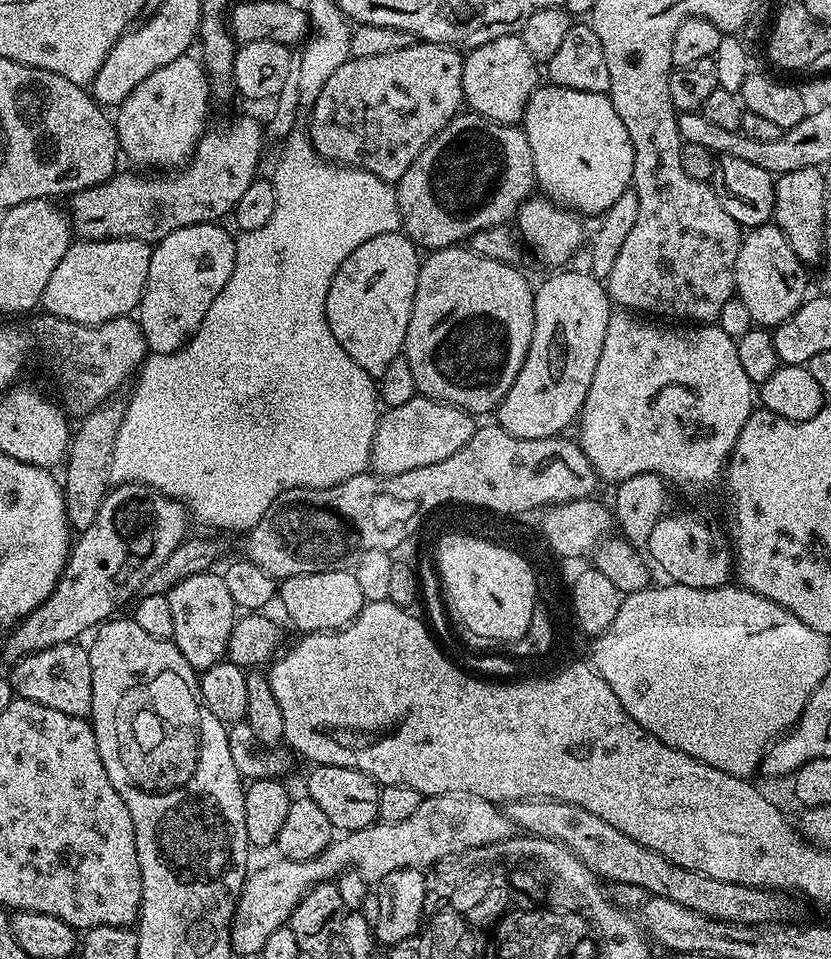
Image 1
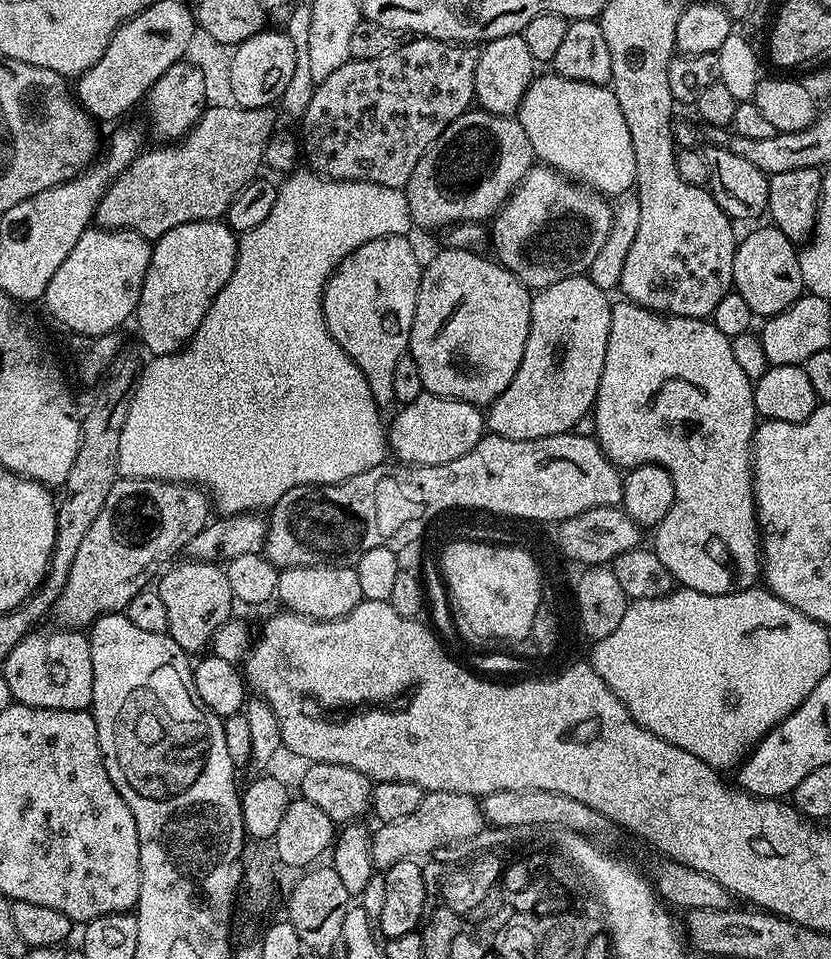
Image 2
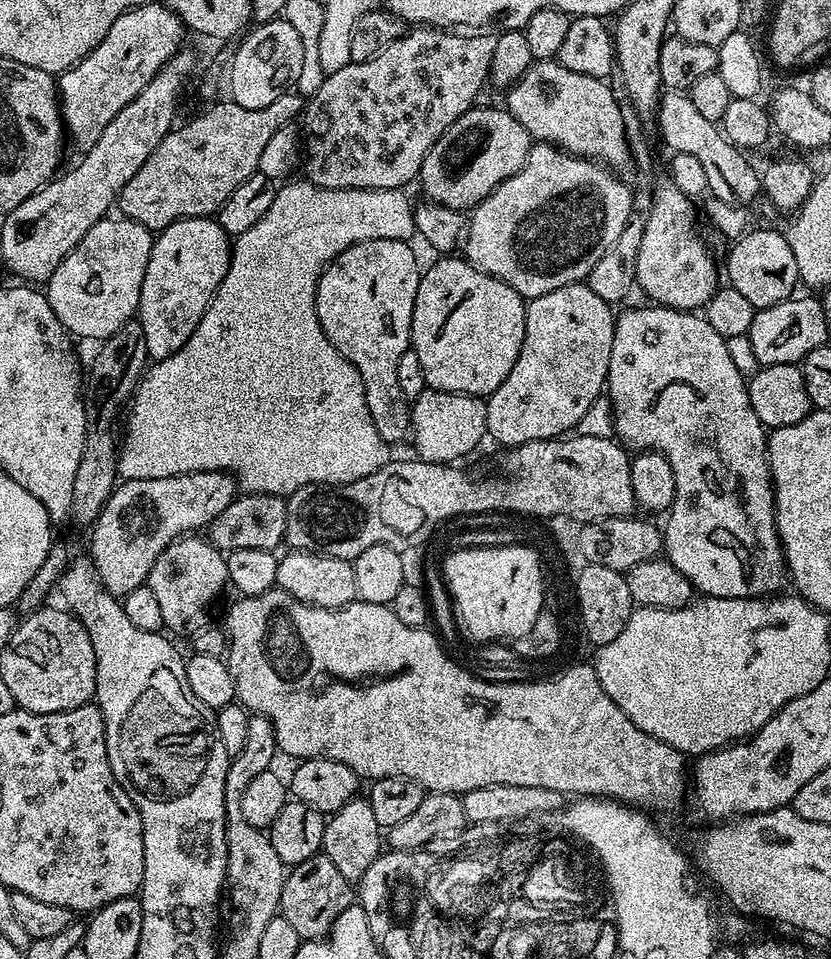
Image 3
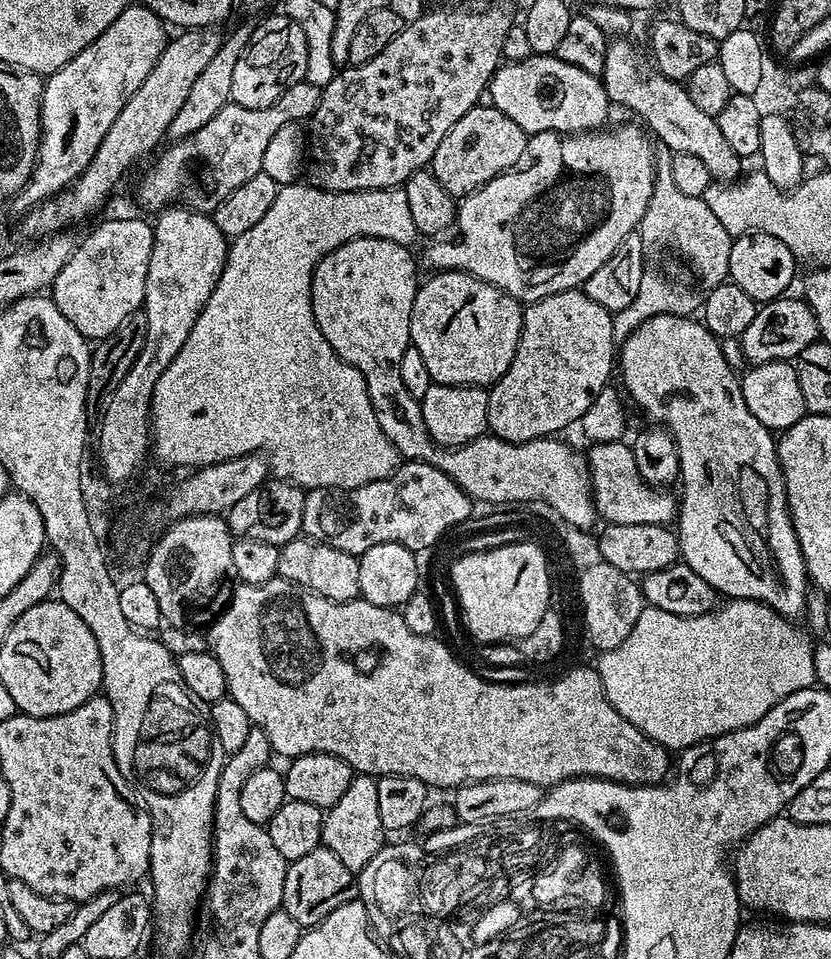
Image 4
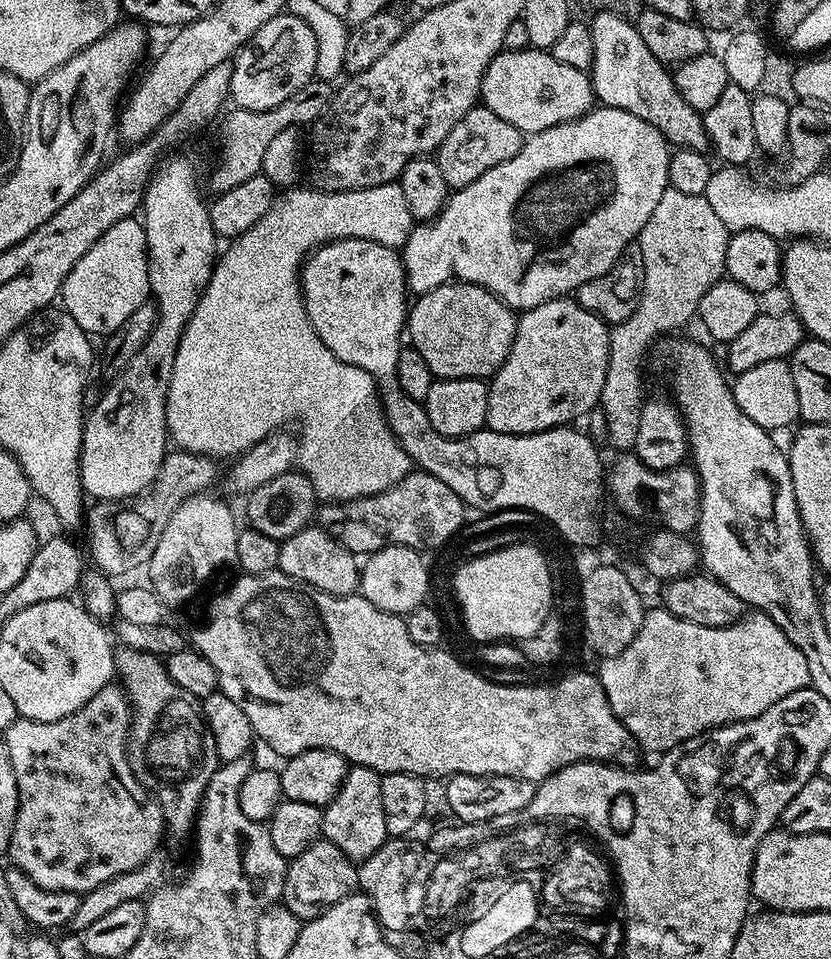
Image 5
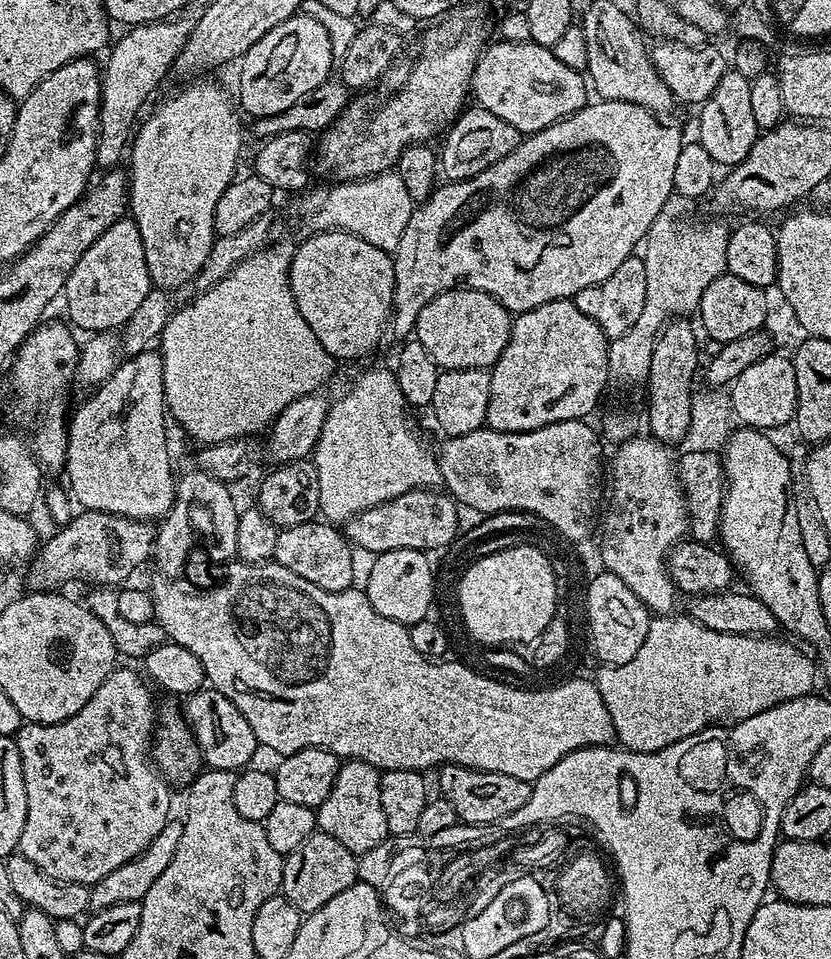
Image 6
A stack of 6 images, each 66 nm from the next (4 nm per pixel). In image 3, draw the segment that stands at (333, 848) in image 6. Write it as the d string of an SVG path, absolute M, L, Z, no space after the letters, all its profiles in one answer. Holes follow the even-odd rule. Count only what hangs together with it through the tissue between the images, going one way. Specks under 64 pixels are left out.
M317 854L311 856L306 862L295 865L295 867L285 875L279 915L284 916L286 922L290 922L290 926L294 926L294 930L298 930L301 941L322 940L327 937L328 931L334 926L338 914L342 914L342 910L346 910L353 903L353 881L345 878L340 871L335 868L334 862L330 862L330 858L326 858L323 854Z

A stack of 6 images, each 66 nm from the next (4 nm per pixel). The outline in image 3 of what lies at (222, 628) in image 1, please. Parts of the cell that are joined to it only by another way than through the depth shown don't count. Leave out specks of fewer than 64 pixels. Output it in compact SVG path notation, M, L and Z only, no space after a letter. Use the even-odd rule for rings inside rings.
M189 534L158 554L158 562L154 562L146 583L150 590L154 590L161 606L164 628L169 633L191 634L209 627L212 607L224 588L229 587L228 561L225 553L214 547L211 540L200 534Z

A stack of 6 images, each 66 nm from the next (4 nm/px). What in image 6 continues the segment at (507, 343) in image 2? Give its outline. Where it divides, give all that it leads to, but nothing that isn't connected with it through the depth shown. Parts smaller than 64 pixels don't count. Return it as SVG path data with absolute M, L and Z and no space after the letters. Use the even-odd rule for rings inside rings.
M457 286L438 294L418 314L414 339L426 346L426 354L434 358L436 367L450 370L491 369L506 350L508 335L512 332L513 317L490 294L476 288Z

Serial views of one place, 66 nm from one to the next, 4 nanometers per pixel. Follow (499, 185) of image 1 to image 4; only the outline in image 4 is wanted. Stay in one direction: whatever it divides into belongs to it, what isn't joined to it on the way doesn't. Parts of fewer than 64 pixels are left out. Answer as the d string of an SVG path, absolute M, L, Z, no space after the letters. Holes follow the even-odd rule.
M491 106L474 107L462 114L462 118L454 122L450 134L442 138L438 150L434 150L430 171L453 198L466 197L498 174L516 167L528 138L529 133L524 132L518 122L506 118L502 110Z

